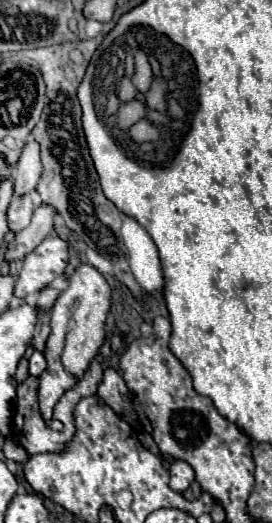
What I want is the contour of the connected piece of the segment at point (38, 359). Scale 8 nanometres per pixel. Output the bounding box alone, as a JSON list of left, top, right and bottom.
[30,350,46,376]

